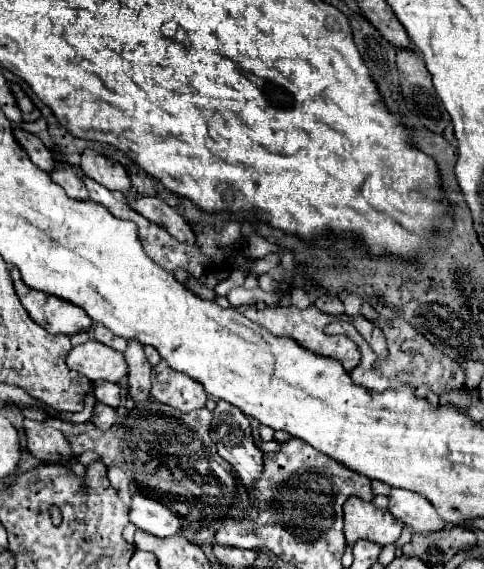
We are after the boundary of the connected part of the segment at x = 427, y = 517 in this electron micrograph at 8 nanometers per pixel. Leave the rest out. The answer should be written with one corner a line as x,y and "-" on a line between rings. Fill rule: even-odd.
391,488
387,510
397,520
411,526
415,532
433,532
445,526
445,522
437,516
431,502
427,502
427,498
423,498
421,494
409,490

